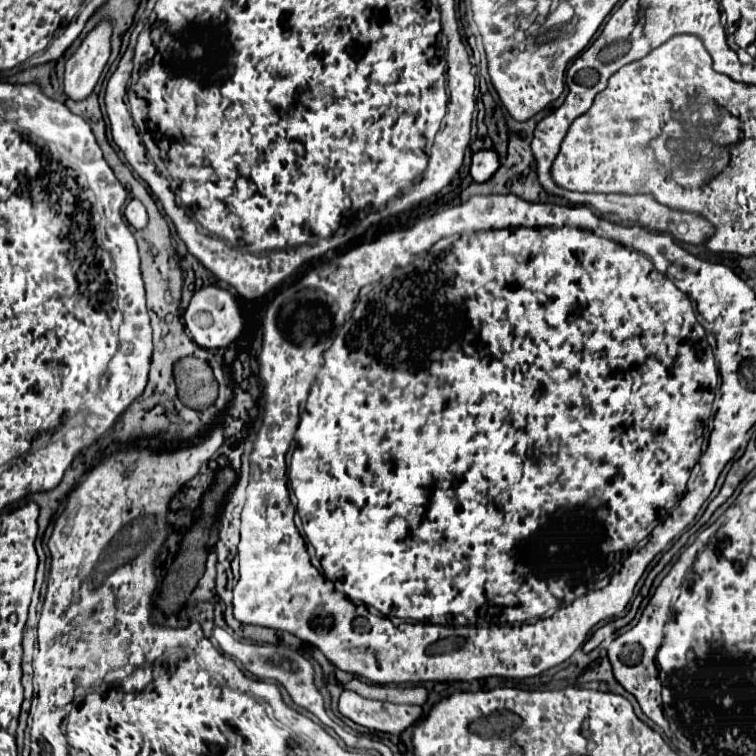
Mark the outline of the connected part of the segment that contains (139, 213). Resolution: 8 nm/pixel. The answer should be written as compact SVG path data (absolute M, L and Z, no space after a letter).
M132 199L128 205L126 205L126 219L128 223L134 227L134 229L144 229L146 223L148 223L148 215L146 215L146 209L144 205L138 201L138 199Z

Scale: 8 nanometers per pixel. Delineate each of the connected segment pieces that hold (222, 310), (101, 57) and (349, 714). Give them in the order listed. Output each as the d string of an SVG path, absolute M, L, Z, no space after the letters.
M208 285L208 287L194 291L188 303L188 309L185 309L184 313L186 328L192 333L194 341L204 349L218 349L218 347L230 345L240 335L242 325L244 325L234 295L216 285Z
M102 21L68 59L64 73L64 93L72 101L84 101L94 91L110 57L112 25Z
M342 691L338 711L356 725L392 735L402 733L404 729L414 725L422 715L422 707L418 705L394 705L372 701L360 697L354 691Z

